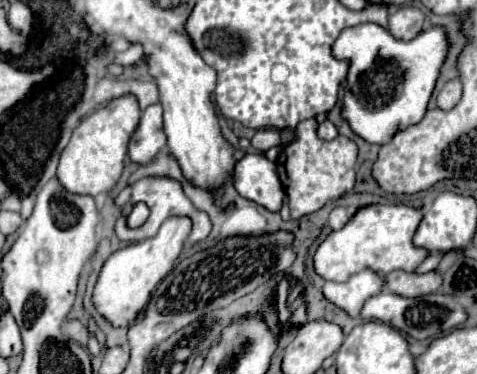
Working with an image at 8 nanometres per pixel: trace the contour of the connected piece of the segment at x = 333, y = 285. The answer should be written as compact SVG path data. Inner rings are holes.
M362 270L350 276L346 282L326 282L322 294L334 302L336 306L344 308L352 318L360 316L364 302L378 294L384 288L384 274L374 270Z

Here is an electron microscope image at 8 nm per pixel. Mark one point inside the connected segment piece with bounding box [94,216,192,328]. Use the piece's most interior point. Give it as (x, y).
(128, 276)

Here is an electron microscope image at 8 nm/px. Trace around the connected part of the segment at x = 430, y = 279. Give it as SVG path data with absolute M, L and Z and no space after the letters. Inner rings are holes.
M394 270L386 274L386 290L396 292L406 298L416 298L424 294L432 294L440 290L442 286L442 274L436 270L418 274L418 272L404 272L404 270Z

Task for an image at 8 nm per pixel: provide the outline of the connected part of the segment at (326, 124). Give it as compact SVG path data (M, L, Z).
M324 120L320 124L320 128L318 128L318 136L324 138L324 140L334 140L338 136L338 130L336 130L336 126L330 120Z

